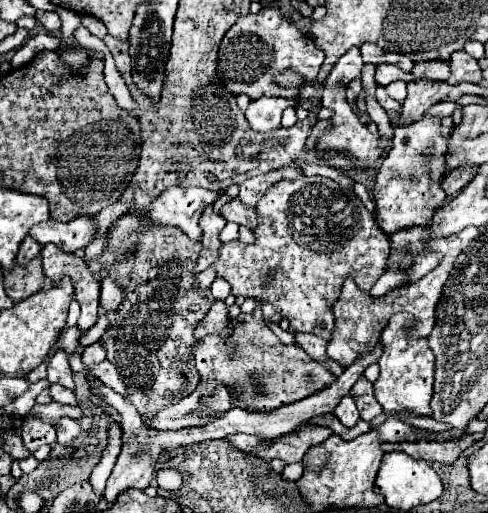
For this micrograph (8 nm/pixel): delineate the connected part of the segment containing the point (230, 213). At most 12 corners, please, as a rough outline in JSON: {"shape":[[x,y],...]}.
{"shape":[[240,199],[224,205],[220,215],[226,221],[254,229],[256,211],[240,203]]}

